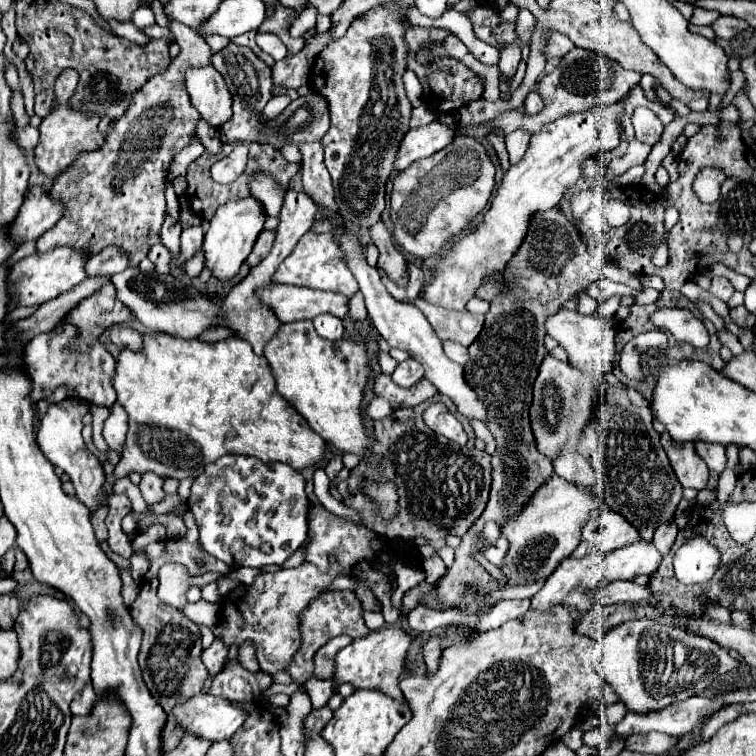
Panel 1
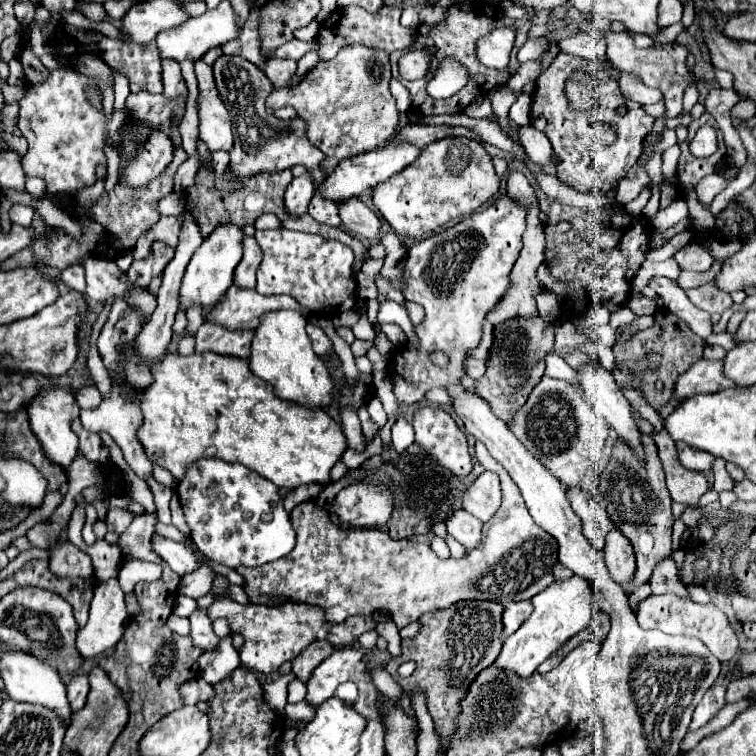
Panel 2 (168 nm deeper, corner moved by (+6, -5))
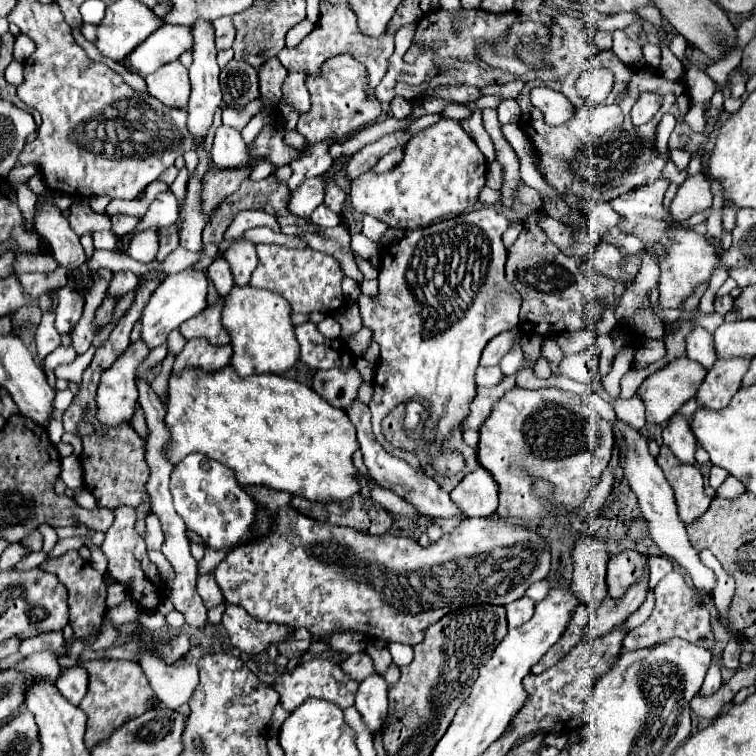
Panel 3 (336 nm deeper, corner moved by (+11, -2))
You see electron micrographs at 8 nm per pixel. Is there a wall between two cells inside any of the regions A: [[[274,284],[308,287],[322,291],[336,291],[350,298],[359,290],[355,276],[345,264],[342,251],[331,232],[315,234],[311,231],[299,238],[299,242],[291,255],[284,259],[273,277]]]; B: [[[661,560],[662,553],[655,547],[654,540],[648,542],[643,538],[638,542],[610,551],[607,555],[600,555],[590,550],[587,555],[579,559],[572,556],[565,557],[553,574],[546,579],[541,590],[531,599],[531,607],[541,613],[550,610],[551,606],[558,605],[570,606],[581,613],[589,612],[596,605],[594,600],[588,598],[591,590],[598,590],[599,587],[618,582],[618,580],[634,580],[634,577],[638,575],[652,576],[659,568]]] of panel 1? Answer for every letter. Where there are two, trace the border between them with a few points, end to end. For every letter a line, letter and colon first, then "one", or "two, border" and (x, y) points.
A: one
B: one

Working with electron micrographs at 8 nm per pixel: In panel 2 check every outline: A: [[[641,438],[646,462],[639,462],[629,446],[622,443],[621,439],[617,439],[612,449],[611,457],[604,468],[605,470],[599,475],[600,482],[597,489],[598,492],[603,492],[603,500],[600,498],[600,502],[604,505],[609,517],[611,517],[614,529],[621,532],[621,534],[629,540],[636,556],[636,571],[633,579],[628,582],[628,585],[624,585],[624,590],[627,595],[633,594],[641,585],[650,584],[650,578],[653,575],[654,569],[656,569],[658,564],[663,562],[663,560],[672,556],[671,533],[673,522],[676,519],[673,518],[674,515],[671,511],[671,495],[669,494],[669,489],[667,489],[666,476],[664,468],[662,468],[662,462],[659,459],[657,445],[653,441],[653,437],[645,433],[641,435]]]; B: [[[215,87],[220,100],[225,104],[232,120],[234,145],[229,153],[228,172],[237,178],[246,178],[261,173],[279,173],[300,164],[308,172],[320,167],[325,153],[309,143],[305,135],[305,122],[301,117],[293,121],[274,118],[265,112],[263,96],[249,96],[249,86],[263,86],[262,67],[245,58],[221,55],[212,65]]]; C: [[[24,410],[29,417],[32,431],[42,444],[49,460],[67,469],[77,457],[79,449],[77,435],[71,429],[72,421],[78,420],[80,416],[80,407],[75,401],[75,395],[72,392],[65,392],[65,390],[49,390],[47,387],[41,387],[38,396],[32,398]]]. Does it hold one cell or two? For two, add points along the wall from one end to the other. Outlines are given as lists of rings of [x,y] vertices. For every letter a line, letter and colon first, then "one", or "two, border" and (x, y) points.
A: one
B: one
C: one

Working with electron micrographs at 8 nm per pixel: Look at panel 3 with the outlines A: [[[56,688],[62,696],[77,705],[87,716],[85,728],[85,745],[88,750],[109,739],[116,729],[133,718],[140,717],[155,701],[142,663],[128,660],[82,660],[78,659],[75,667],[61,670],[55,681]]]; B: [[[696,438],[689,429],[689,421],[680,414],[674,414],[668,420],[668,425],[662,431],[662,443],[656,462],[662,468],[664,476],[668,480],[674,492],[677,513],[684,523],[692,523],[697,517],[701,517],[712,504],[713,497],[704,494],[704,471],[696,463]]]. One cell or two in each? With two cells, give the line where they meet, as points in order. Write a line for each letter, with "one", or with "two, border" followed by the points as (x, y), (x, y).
A: two, border (77, 666), (79, 665), (87, 673), (88, 677), (85, 695), (78, 703), (79, 705)
B: two, border (661, 443), (665, 444), (681, 461), (695, 464)

